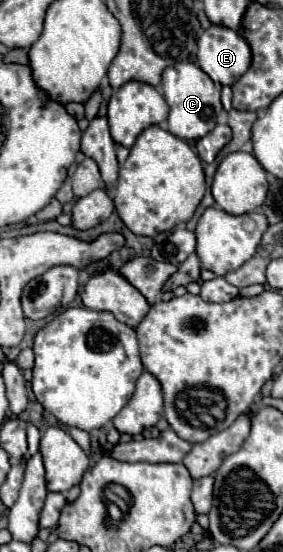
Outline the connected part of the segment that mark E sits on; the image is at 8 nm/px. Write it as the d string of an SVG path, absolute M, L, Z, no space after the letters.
M210 25L198 39L198 67L220 85L232 85L250 67L250 45L236 31Z

